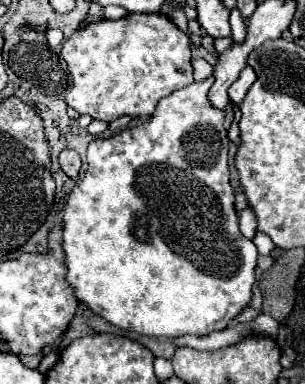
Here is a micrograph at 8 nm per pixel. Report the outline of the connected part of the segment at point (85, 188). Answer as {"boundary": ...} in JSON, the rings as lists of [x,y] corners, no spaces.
{"boundary":[[[208,77],[200,83],[192,83],[184,89],[174,91],[172,95],[164,97],[152,119],[148,123],[136,125],[132,129],[124,129],[114,133],[108,139],[94,139],[88,145],[88,169],[84,179],[72,189],[66,211],[64,211],[64,251],[66,251],[66,267],[68,267],[68,283],[74,287],[78,301],[86,303],[96,315],[106,319],[108,323],[124,329],[134,331],[138,335],[148,337],[180,337],[180,335],[196,335],[204,337],[212,331],[222,331],[228,323],[242,313],[244,307],[250,305],[252,299],[252,285],[254,285],[254,269],[258,259],[256,245],[246,239],[238,229],[238,213],[234,209],[234,191],[230,187],[228,177],[228,133],[222,125],[224,113],[216,111],[208,103],[208,89],[212,87],[214,77]]]}

